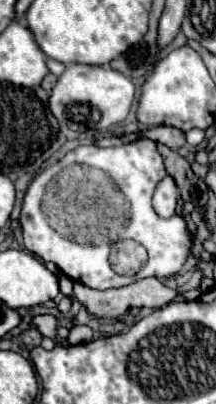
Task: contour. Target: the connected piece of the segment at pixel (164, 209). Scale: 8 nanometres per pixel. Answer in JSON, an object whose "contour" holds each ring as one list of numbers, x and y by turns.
{"contour":[[167,175,155,189,153,195,153,209,159,217,167,219,171,215,175,215,177,209,177,199,179,199,179,189,175,185,175,181]]}

